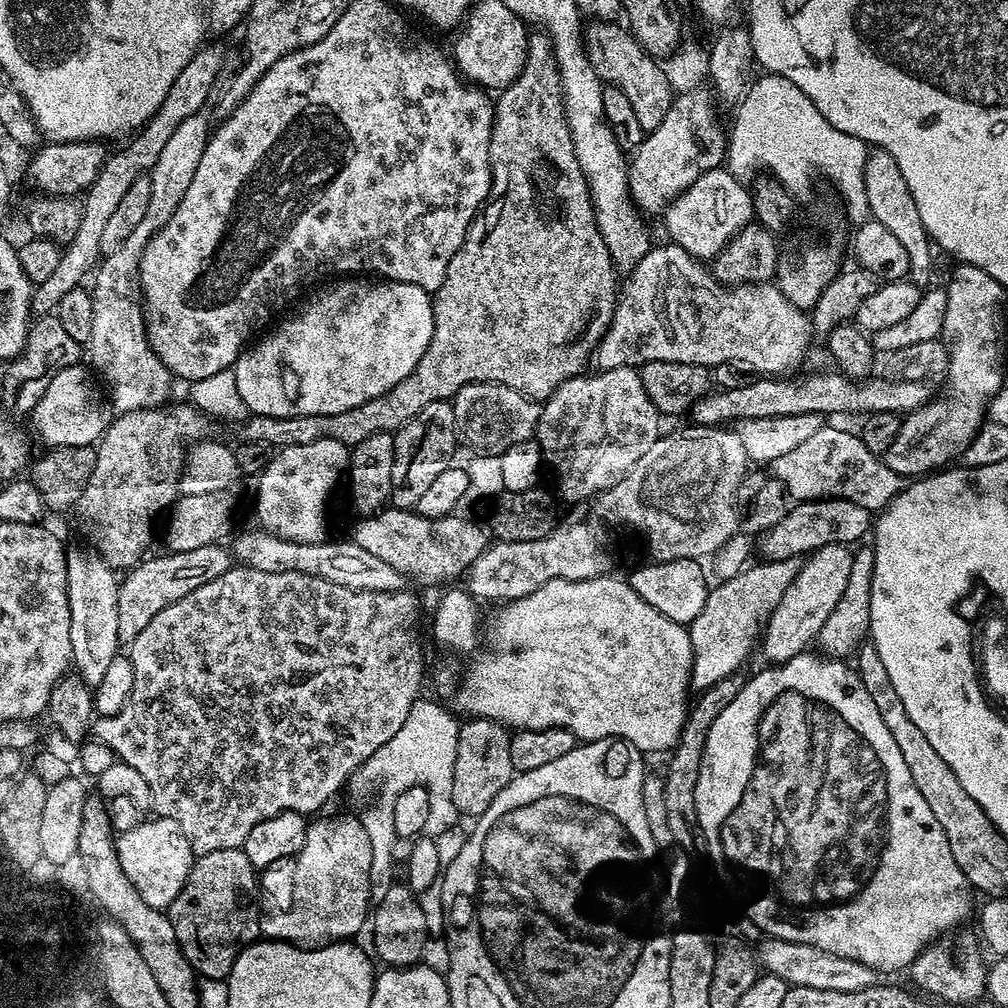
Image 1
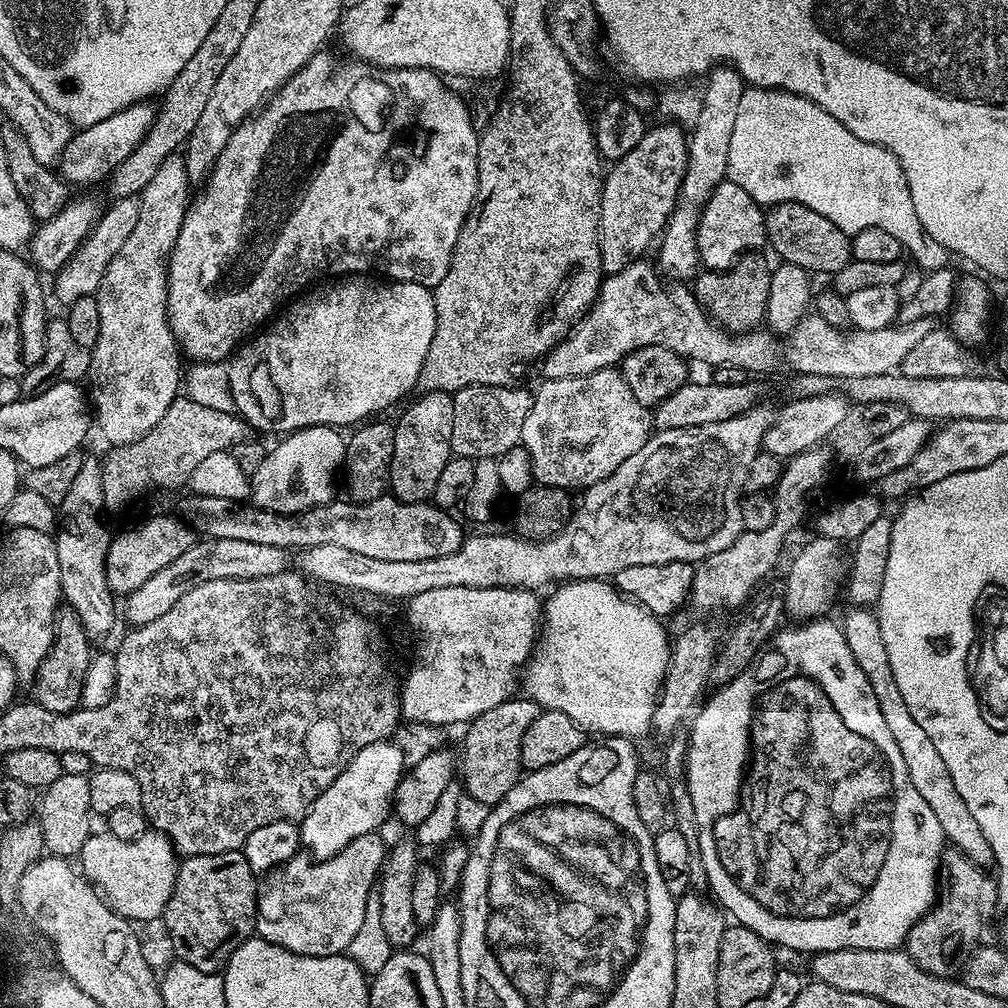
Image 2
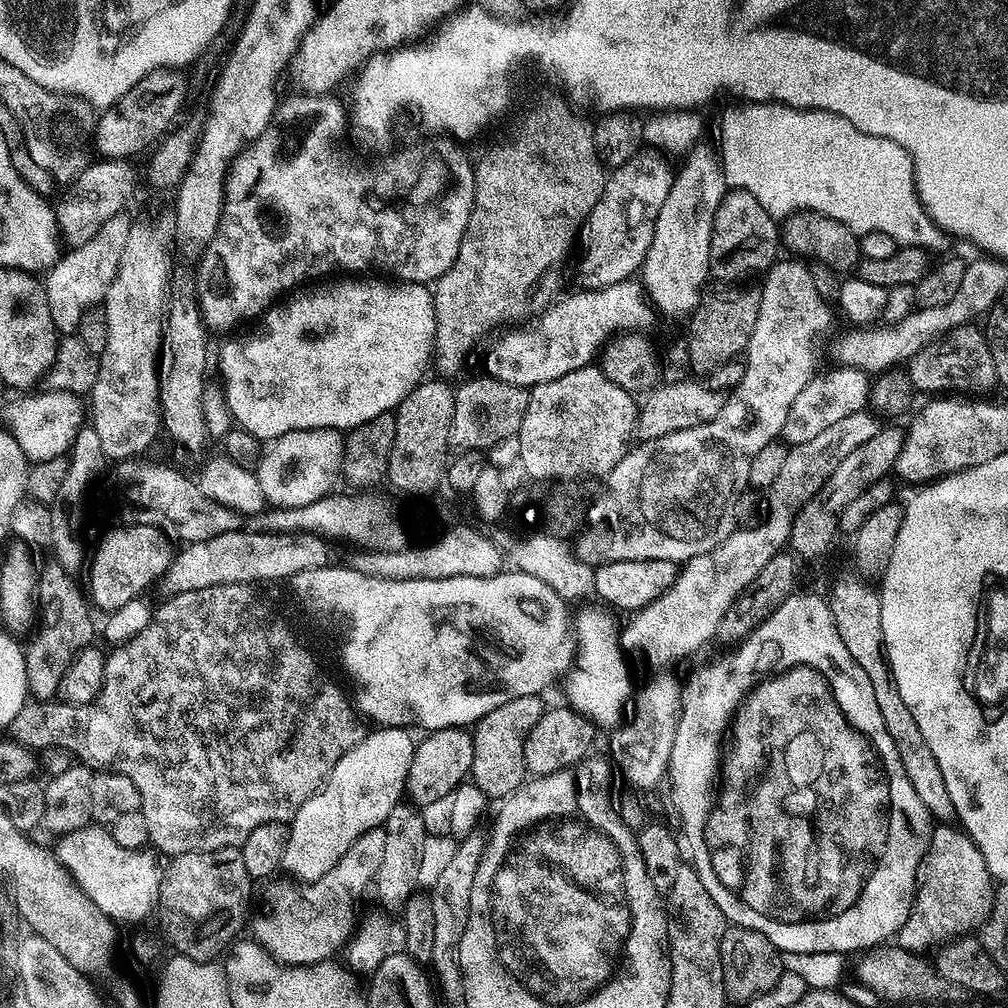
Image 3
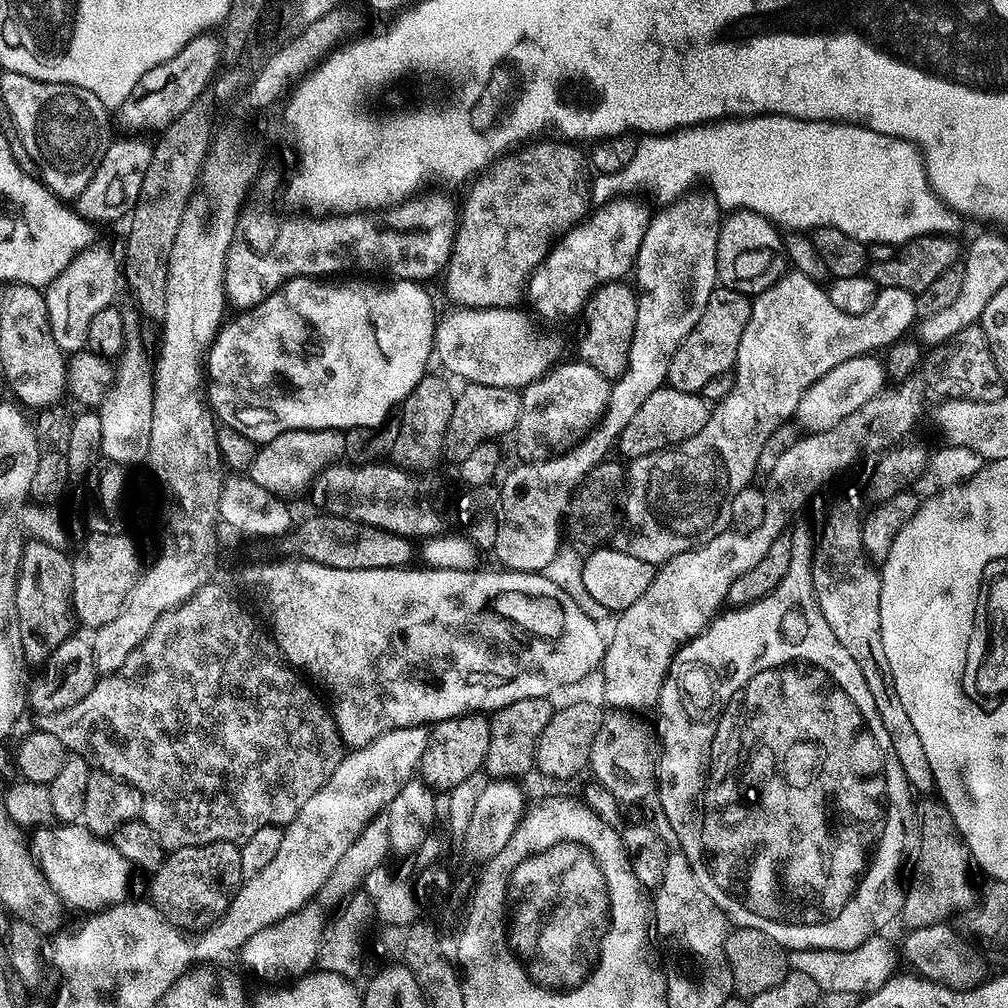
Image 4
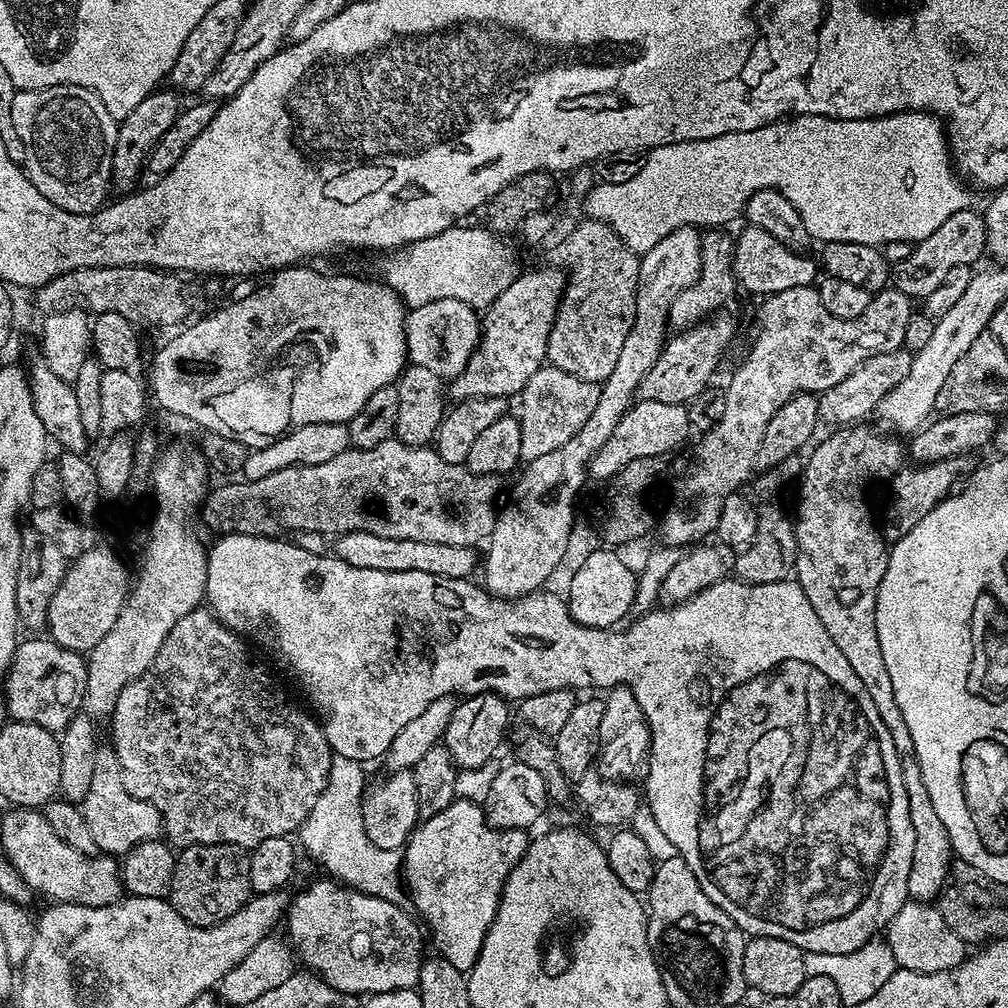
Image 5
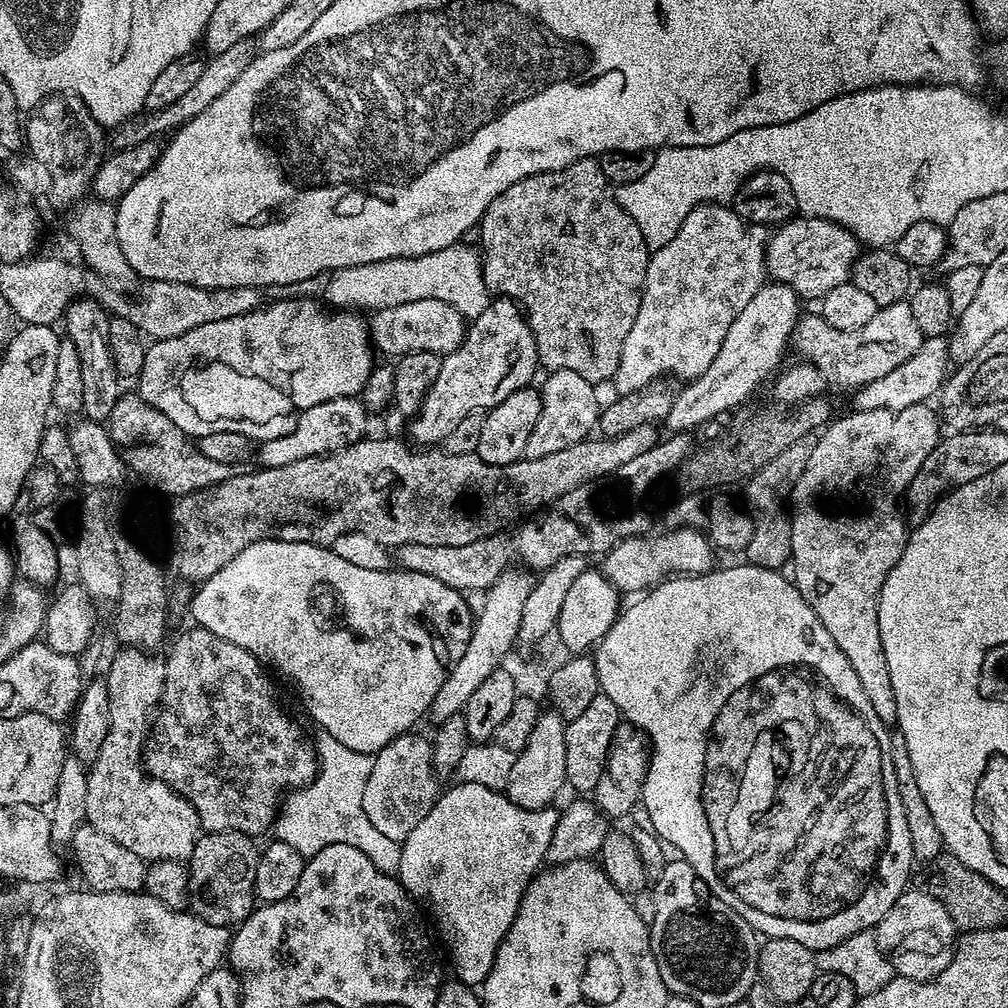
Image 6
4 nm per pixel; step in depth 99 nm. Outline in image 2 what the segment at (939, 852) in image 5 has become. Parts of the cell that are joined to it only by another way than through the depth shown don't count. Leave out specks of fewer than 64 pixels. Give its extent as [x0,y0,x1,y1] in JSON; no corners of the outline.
[906,850,998,978]

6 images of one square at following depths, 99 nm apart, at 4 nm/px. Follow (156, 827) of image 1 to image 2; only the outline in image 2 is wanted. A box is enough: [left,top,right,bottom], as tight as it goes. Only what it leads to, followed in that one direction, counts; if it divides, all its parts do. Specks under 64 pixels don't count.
[78,830,178,922]

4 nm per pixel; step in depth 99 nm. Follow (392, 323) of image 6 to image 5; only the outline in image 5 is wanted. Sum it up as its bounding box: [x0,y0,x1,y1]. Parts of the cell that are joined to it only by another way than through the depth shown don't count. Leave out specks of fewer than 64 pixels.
[404,298,482,378]

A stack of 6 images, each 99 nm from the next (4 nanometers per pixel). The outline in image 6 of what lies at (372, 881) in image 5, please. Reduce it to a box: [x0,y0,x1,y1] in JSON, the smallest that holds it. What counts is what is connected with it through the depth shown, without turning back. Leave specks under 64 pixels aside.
[274,732,401,873]

